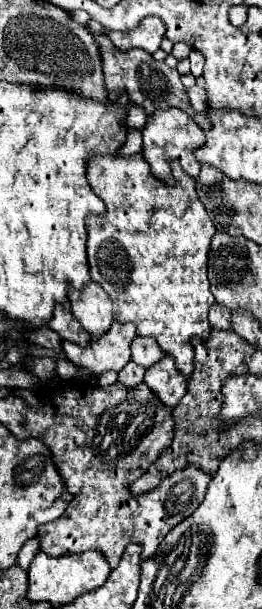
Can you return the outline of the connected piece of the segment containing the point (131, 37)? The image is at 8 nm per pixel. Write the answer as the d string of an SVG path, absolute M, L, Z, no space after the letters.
M148 16L146 20L142 20L142 24L138 28L128 30L128 32L104 32L104 28L100 24L96 24L94 20L88 22L88 28L92 32L106 34L114 42L114 46L122 52L128 52L132 48L140 48L148 54L154 54L160 48L164 32L166 32L162 20L158 20L156 16Z

